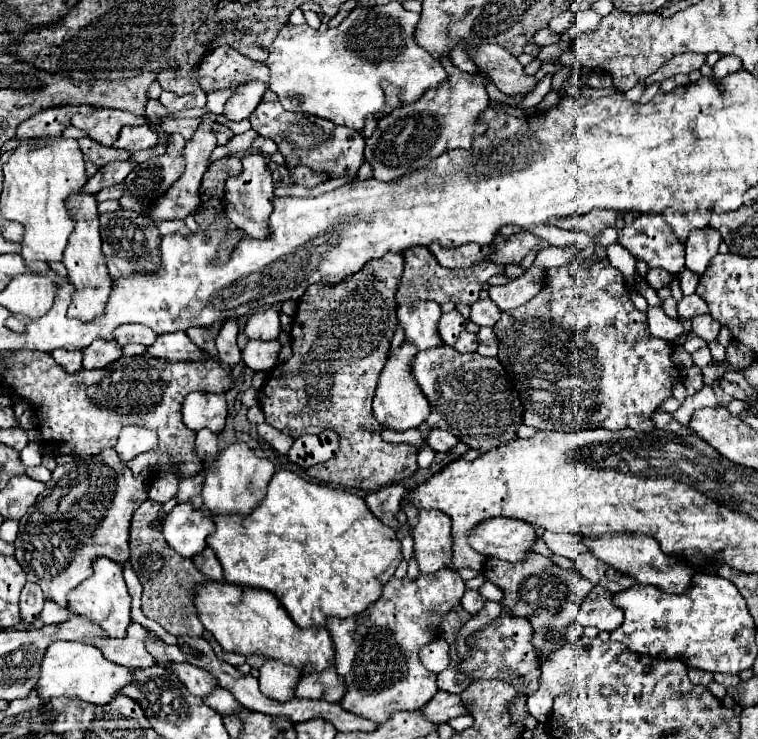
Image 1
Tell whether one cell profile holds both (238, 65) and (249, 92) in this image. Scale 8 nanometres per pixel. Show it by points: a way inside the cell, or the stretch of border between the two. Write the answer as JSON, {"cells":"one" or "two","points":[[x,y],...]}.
{"cells":"two","points":[[237,88],[237,86],[240,86],[241,84],[244,85],[244,83],[249,83],[250,81],[259,81],[264,83],[268,82]]}

